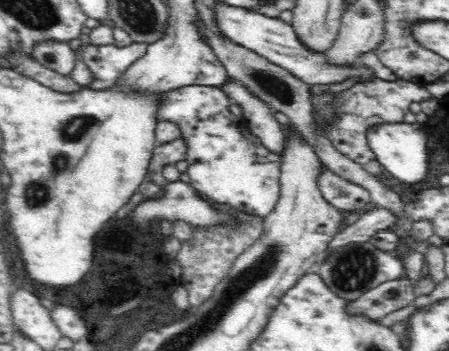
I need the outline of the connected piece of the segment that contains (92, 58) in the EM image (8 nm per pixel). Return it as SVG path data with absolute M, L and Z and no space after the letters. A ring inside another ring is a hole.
M131 42L128 46L93 46L87 45L82 50L82 61L95 75L95 82L89 86L93 89L113 88L123 77L126 70L143 58L147 51L147 44Z

